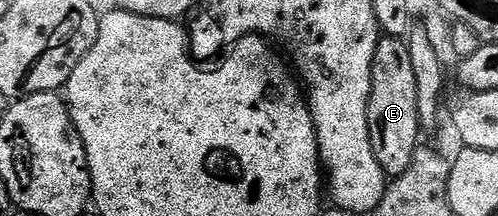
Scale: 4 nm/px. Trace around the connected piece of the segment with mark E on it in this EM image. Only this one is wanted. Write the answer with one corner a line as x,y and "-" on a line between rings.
384,36
374,50
368,125
370,126
370,146
374,146
374,158
378,158
378,166
382,166
385,177
395,178
402,175
412,165
416,149
421,147
422,129
418,114
417,79
414,78
413,63
410,62
410,50
401,37

